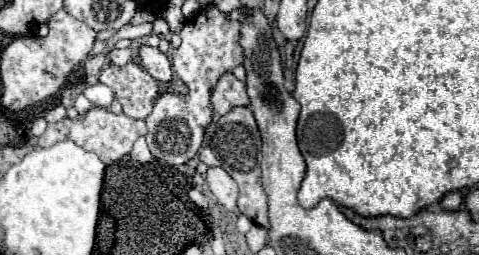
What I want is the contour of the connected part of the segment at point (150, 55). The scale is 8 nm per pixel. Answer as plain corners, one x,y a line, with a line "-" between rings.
142,44
138,48
138,60
140,60
140,66
152,74
156,80
160,82
170,82
172,78
172,64
168,60
168,56
164,52
160,52
158,48
152,48
148,44

